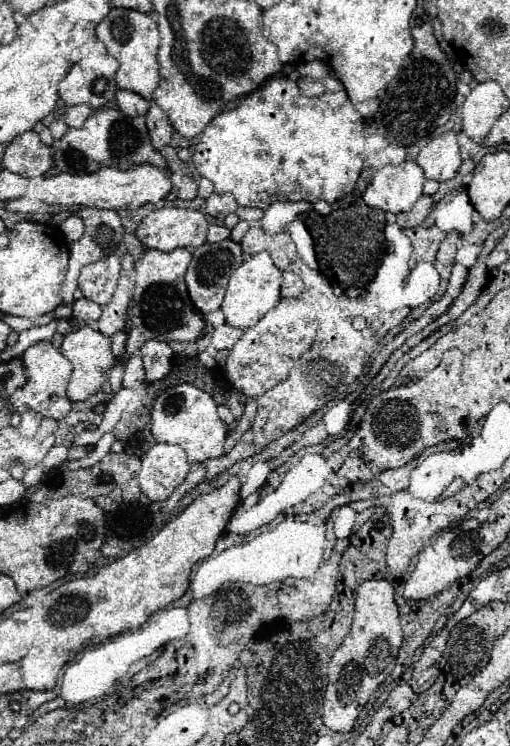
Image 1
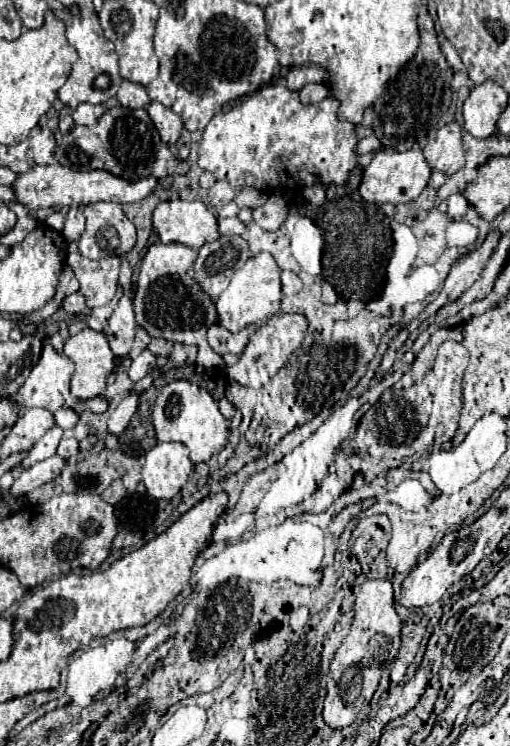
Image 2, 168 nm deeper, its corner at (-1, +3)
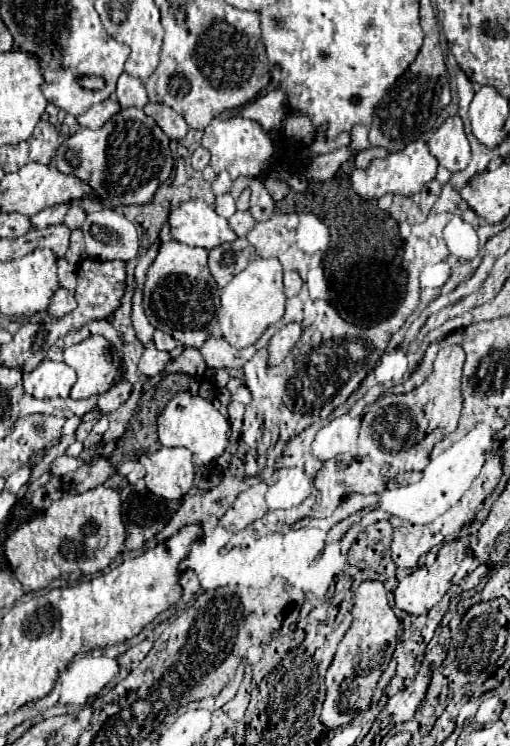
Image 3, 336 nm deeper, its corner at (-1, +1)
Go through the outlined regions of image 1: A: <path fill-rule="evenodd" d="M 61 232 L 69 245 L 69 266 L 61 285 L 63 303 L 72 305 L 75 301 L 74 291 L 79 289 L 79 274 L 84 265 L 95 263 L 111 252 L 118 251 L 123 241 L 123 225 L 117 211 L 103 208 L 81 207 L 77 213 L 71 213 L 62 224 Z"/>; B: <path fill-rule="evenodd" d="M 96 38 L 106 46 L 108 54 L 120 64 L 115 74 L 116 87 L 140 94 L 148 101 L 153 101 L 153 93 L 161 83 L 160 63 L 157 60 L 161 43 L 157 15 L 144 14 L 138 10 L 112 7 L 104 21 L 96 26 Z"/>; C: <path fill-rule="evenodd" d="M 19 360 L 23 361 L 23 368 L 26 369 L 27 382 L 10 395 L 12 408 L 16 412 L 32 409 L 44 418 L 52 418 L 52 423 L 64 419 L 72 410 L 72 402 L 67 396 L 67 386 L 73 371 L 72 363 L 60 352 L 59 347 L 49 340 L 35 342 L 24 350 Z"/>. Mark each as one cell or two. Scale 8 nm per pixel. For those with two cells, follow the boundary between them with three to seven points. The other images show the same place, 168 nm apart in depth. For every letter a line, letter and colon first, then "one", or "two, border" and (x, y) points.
A: two, border (77, 213), (83, 222), (84, 229), (82, 235), (70, 244)
B: one
C: one

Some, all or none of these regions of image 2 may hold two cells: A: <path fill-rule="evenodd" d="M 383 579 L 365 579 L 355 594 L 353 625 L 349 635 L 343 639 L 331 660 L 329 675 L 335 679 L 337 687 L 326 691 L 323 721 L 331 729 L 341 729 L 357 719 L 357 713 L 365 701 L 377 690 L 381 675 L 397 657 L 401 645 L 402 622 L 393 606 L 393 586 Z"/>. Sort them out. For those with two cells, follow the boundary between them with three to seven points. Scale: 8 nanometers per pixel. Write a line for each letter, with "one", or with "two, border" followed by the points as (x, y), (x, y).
A: one

